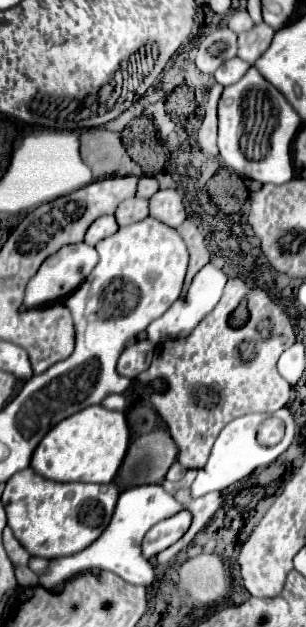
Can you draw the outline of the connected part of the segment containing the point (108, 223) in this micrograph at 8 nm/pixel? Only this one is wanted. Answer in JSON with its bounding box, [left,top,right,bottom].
[85,216,119,246]

